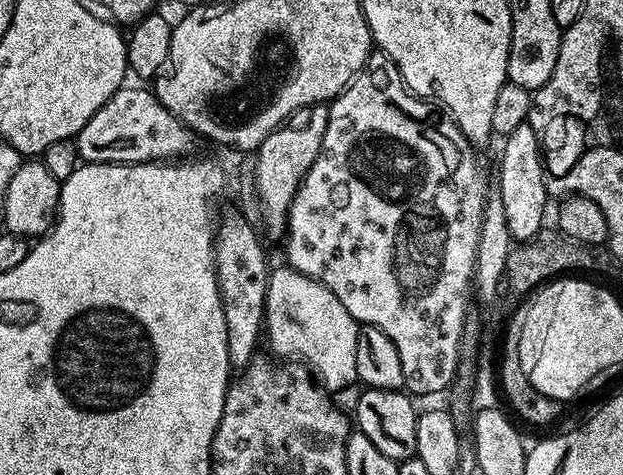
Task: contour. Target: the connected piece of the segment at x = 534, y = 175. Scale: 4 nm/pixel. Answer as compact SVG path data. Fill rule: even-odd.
M529 124L517 127L502 142L503 158L499 161L499 189L497 195L505 202L505 223L509 223L509 231L516 242L522 243L536 237L544 228L543 216L547 213L547 181L543 178L543 161L539 158L541 139Z

